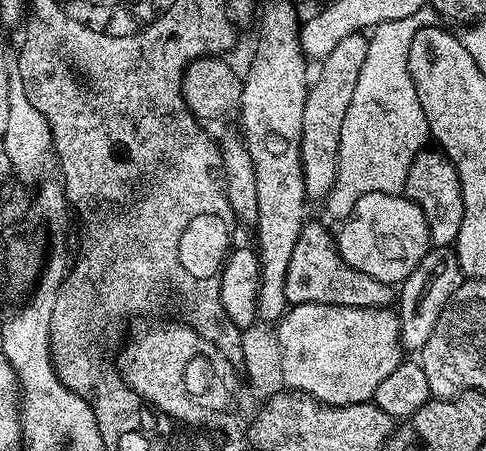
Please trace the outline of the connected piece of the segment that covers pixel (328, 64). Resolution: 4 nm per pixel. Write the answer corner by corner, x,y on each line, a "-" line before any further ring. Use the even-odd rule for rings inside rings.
361,31
351,33
327,53
327,57
320,60
321,72
317,75
317,84
314,82
309,88
309,96
303,105
303,137
301,138
301,164
303,165
303,185
306,196
310,200
321,199
333,187
333,181
338,180
337,174
337,150
340,143
340,129
343,127
343,119
347,114
355,90
355,81
359,81
359,69
363,69
363,60
367,58
368,38

